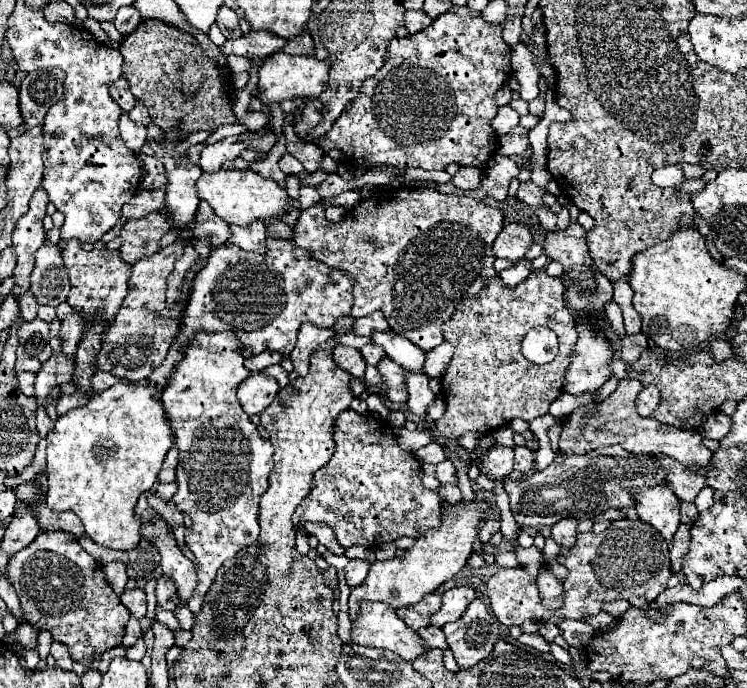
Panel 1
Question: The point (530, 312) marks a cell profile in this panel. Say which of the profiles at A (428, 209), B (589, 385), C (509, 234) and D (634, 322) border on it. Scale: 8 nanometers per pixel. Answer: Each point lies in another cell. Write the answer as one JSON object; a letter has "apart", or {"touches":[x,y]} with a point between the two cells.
{"A":{"touches":[460,303]},"B":{"touches":[572,355]},"C":"apart","D":"apart"}

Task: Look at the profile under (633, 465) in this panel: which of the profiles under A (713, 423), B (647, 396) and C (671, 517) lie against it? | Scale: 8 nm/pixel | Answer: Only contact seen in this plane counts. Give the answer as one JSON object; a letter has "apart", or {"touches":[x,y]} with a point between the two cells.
{"A":"apart","B":"apart","C":{"touches":[644,487]}}

